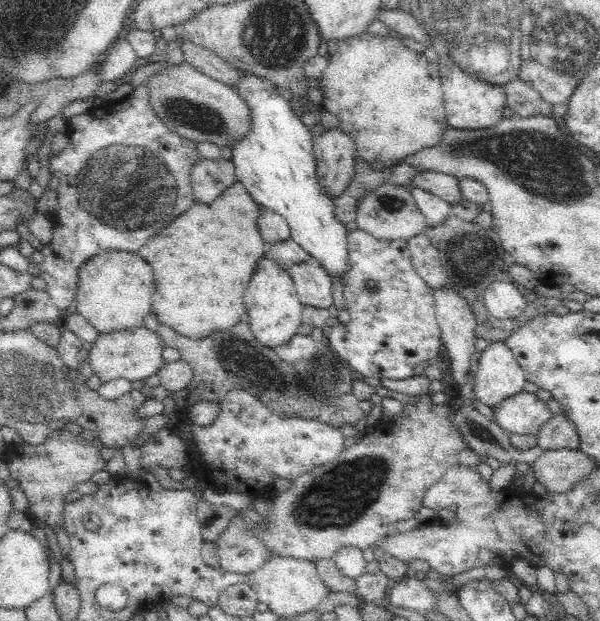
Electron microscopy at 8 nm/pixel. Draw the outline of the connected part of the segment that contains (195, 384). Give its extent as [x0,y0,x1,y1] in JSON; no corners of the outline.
[157,315,365,427]

